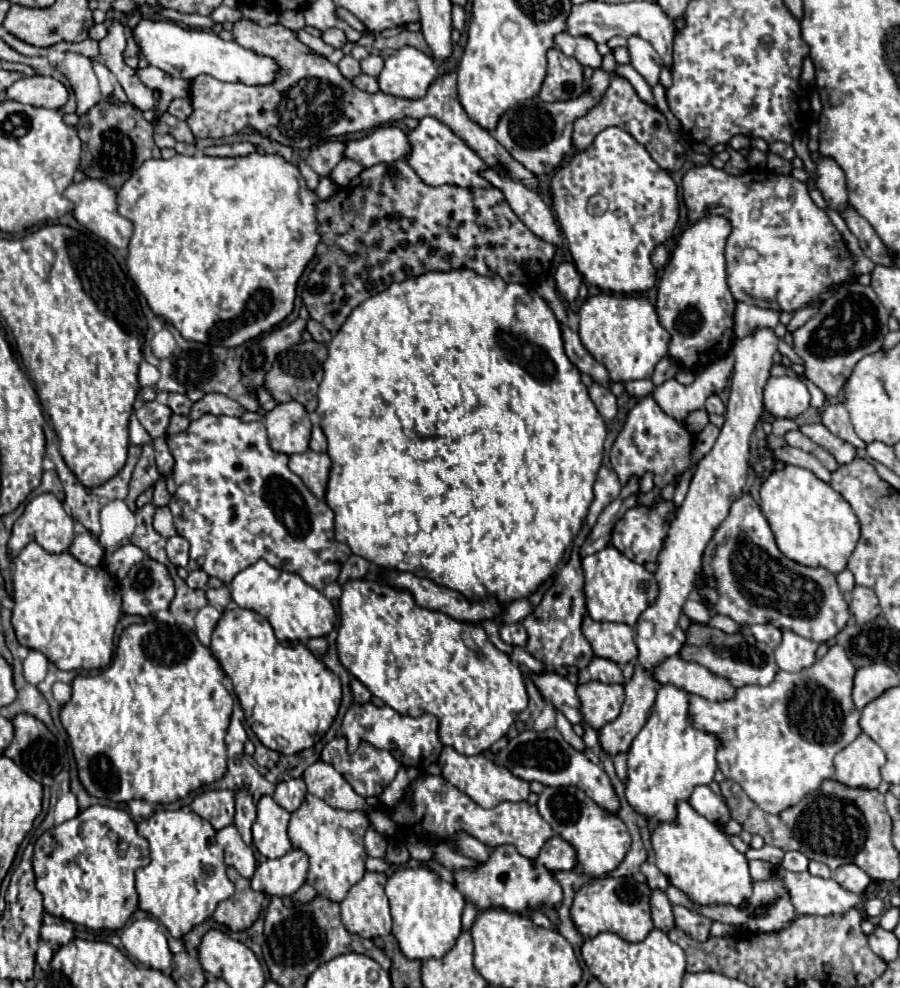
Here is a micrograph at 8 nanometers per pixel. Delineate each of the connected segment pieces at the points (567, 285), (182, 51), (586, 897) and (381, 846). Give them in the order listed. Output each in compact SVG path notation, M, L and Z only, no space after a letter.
M563 262L563 264L559 264L559 268L555 272L555 282L557 282L559 296L567 302L573 302L577 298L577 290L583 280L571 262Z
M141 20L133 30L137 44L141 46L143 58L149 60L151 66L161 68L173 78L195 80L201 74L209 74L223 82L241 82L247 86L269 86L277 80L281 64L269 56L255 54L237 42L221 40L215 32L203 30L185 30L173 22L153 22Z
M591 878L575 892L571 920L585 938L593 938L601 932L613 932L627 942L641 942L653 930L649 912L649 886L633 878Z
M370 824L369 828L367 829L363 841L368 856L375 858L385 857L388 840L386 841L384 837L381 837L375 831L372 824Z

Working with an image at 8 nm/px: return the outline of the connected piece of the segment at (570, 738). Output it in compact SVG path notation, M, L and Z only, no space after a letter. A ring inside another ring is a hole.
M557 714L557 730L563 734L563 738L575 748L575 750L579 750L579 752L583 752L585 750L585 744L583 744L583 740L573 732L573 726L571 726L571 722L563 716L563 714Z

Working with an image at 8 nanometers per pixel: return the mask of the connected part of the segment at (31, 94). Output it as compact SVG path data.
M31 76L17 80L11 88L5 92L7 98L19 100L23 104L31 106L43 106L43 108L63 108L69 98L69 90L63 82L51 76Z

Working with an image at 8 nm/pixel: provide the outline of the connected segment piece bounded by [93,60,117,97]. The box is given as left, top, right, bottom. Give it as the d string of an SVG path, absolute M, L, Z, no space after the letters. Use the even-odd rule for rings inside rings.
M93 60L93 68L95 70L96 76L99 79L102 95L111 97L114 90L113 84L117 82L114 75L106 66L96 62L95 60Z

